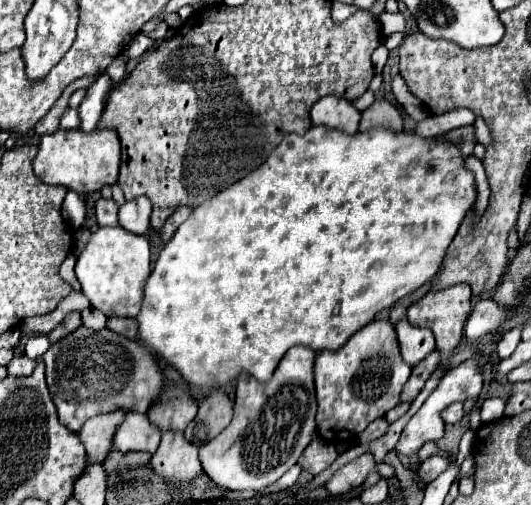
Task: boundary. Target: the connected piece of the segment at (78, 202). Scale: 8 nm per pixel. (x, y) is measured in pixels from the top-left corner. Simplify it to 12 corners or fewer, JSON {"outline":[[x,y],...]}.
{"outline":[[68,191],[62,215],[72,227],[85,220],[86,206],[80,195]]}

